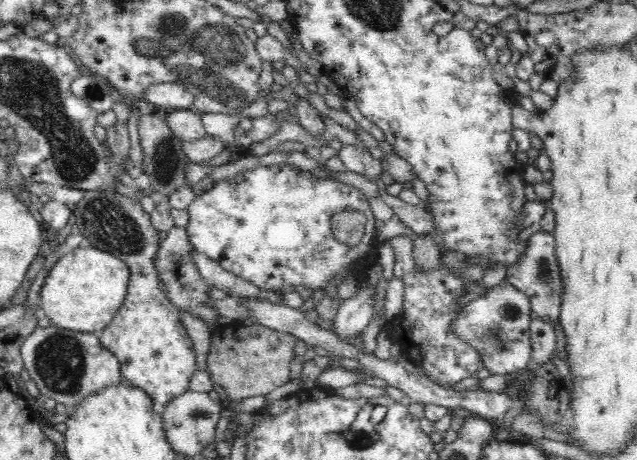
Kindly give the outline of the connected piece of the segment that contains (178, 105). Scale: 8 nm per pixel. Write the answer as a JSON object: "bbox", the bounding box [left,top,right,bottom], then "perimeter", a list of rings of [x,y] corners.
{"bbox":[143,82,194,110],"perimeter":[[[176,82],[161,83],[149,87],[143,99],[155,104],[157,107],[166,110],[194,110],[194,97],[185,90],[183,85]]]}

